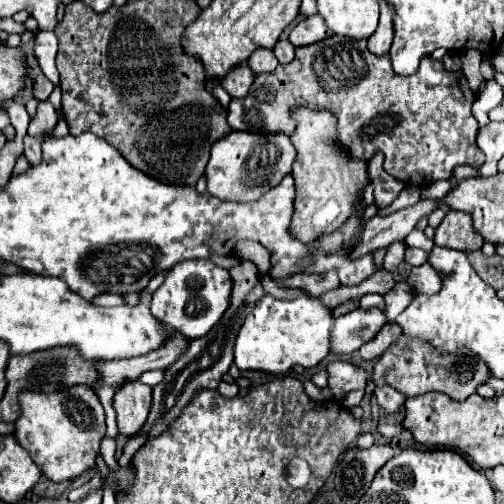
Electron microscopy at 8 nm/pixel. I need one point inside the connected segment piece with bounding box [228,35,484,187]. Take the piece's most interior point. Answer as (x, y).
(423, 123)

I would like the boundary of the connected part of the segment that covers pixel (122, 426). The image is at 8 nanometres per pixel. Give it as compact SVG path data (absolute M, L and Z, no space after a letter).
M132 381L132 385L124 385L124 389L116 393L114 409L118 415L118 429L122 435L136 435L142 429L142 425L146 423L148 411L150 411L150 403L152 403L152 387L140 381Z

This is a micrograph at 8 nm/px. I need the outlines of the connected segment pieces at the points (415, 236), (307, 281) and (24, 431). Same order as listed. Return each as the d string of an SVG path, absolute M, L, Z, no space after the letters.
M416 228L405 238L405 243L408 247L424 249L428 254L431 253L434 247L433 240L428 239L423 231Z
M328 273L328 277L300 277L300 281L292 281L290 287L298 287L298 289L308 291L314 297L320 297L332 289L338 289L340 281L336 273Z
M72 385L54 393L24 389L18 395L18 403L20 417L14 421L14 437L30 453L46 479L58 483L76 479L92 469L100 449L100 439L106 435L106 417L90 385Z

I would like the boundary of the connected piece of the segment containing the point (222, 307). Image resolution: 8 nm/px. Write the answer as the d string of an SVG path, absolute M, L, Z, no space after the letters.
M182 261L172 267L164 283L152 295L152 315L188 339L204 337L228 309L232 279L230 273L212 261Z

